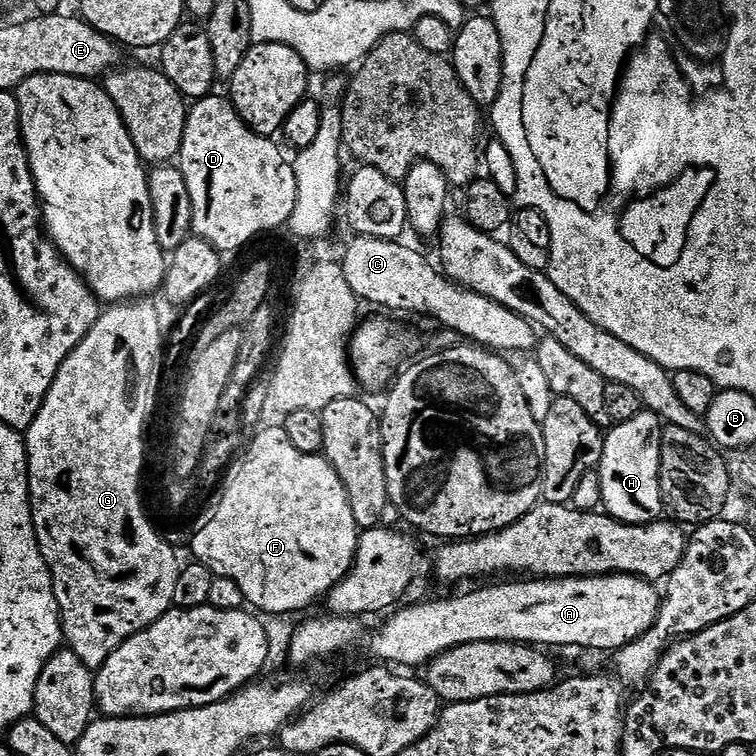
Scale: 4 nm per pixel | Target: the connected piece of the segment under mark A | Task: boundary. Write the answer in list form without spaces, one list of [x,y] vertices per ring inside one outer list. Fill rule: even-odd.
[[[640,576],[517,580],[520,580],[517,584],[492,584],[449,600],[428,600],[409,608],[397,607],[373,634],[373,654],[380,659],[377,661],[405,664],[408,668],[427,665],[451,648],[491,640],[511,640],[514,644],[533,646],[553,644],[556,648],[577,644],[580,648],[597,648],[612,654],[650,630],[660,613],[662,596],[657,585]]]

